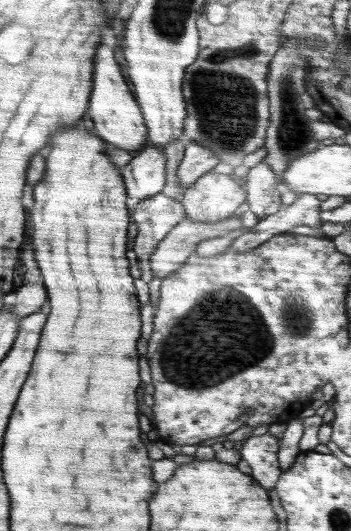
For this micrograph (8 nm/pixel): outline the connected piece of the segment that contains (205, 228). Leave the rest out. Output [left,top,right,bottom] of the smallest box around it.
[148,215,241,279]

